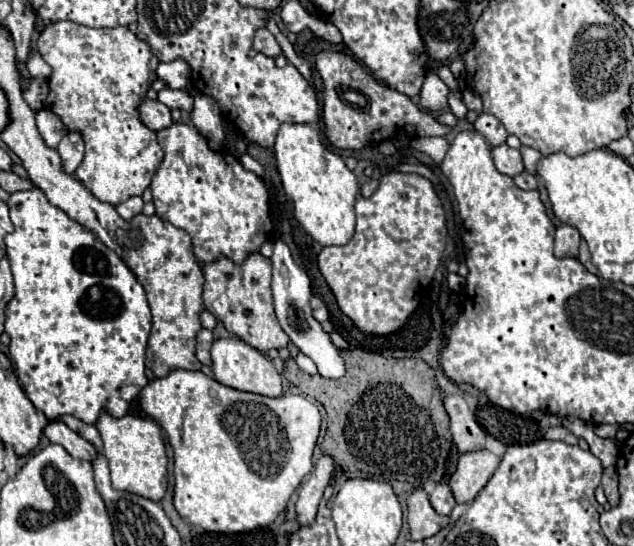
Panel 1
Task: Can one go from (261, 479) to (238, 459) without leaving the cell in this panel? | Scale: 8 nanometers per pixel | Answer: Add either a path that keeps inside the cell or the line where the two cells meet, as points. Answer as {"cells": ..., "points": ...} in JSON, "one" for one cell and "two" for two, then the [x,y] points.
{"cells":"one","points":[[250,478]]}

